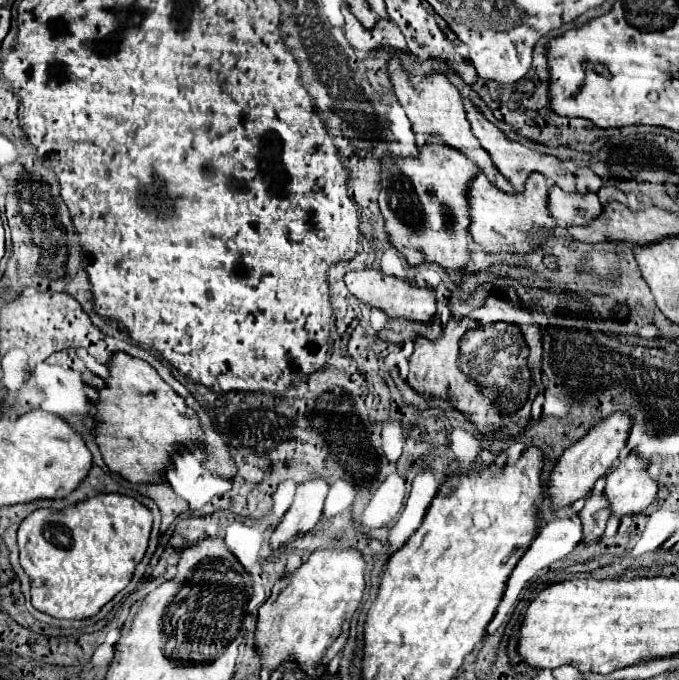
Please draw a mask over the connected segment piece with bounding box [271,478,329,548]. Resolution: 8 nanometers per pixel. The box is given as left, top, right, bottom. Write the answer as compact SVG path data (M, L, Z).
M313 478L301 482L297 486L295 500L287 514L283 516L281 524L275 528L271 536L271 546L279 548L291 542L291 538L299 532L309 532L317 526L323 516L323 502L327 498L329 484L325 478Z

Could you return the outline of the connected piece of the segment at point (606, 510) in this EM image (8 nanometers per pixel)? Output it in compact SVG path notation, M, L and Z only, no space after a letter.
M591 494L579 514L583 522L583 542L599 540L605 532L607 518L611 516L611 508L605 494Z

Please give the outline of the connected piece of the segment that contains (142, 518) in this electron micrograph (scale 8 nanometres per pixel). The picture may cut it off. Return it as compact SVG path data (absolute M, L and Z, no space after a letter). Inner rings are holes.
M97 494L63 510L39 508L31 512L17 530L19 562L25 574L31 578L31 604L53 618L81 620L97 614L117 592L121 592L135 566L141 562L147 550L151 532L151 510L131 496L123 494Z

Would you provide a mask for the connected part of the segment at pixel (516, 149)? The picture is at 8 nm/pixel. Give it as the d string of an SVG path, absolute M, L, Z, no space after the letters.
M471 104L469 110L467 110L467 120L471 122L471 130L473 130L475 138L477 138L477 140L481 142L481 146L489 152L489 156L493 158L493 164L497 166L497 170L513 184L515 190L523 190L523 184L525 184L525 180L527 180L527 176L529 176L531 172L541 172L541 174L545 174L545 178L549 180L549 184L557 184L557 186L561 186L565 192L575 192L573 174L571 174L569 170L565 170L565 166L563 166L563 162L561 162L559 158L549 156L549 154L539 154L539 152L529 150L527 146L523 146L521 142L507 138L507 134L505 134L501 128L497 128L493 122L489 122L489 120L481 114L481 110L479 110L477 106L473 106L473 104Z

